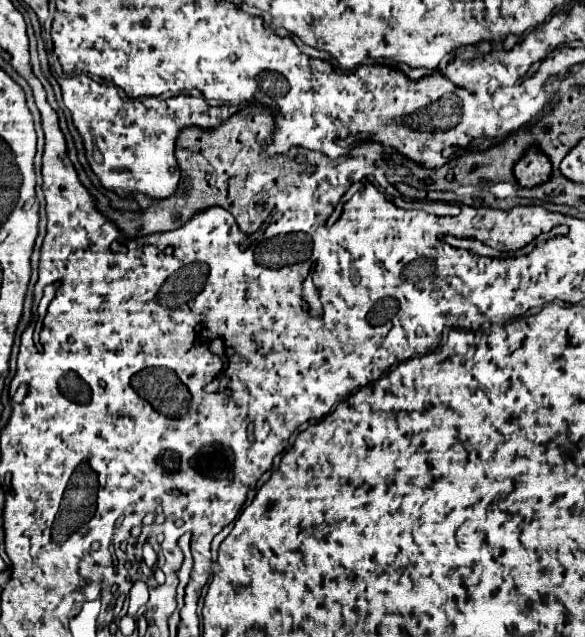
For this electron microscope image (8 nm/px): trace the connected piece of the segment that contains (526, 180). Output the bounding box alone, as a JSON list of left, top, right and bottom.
[514,145,550,187]

